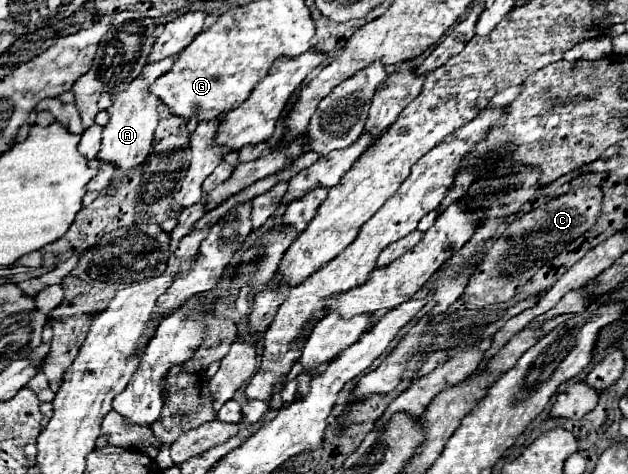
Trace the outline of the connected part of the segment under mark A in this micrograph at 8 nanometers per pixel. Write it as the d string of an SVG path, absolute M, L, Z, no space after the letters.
M174 57L172 59L160 59L160 63L146 63L142 73L120 93L112 93L112 107L108 109L110 113L110 121L102 131L102 145L100 145L100 153L98 159L102 161L110 161L114 163L120 171L116 173L114 179L124 177L124 173L136 165L140 165L146 157L148 151L152 149L152 141L154 141L154 131L158 125L158 117L160 117L160 99L156 99L156 95L150 93L150 83L166 73L172 65L174 65Z

